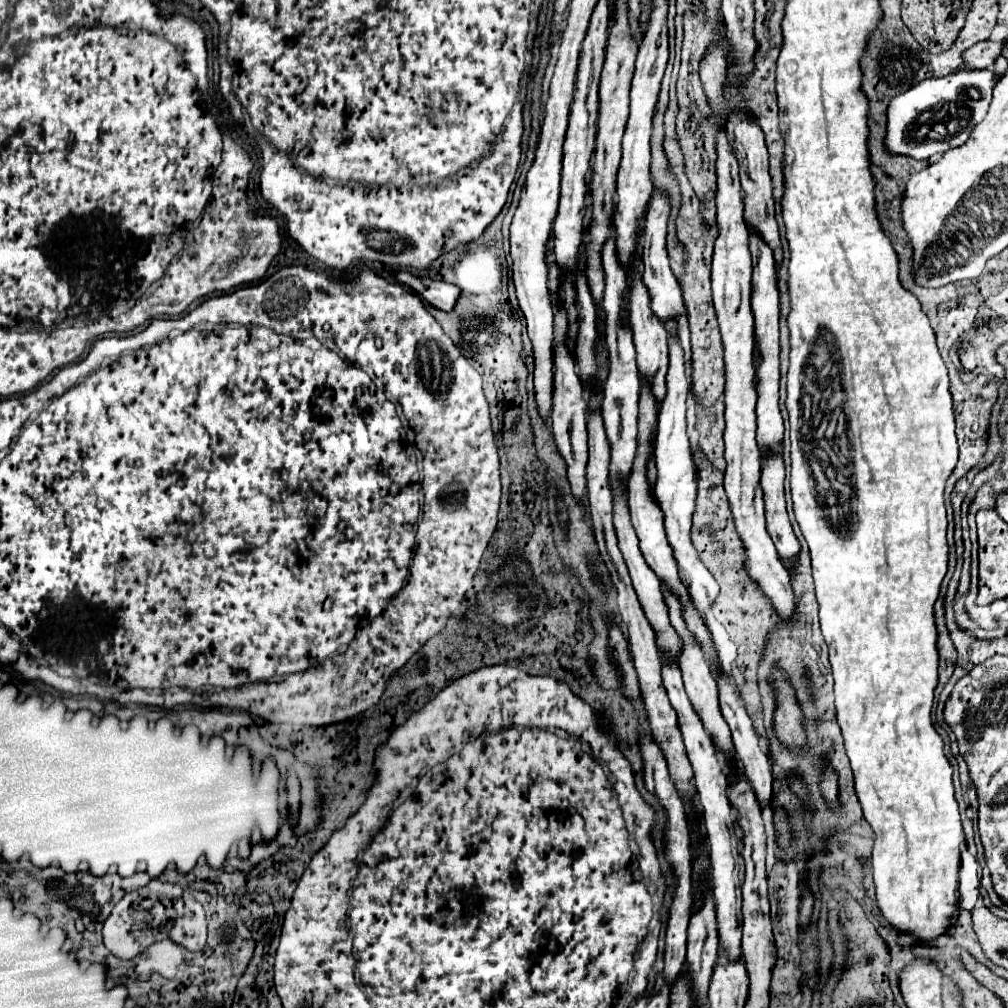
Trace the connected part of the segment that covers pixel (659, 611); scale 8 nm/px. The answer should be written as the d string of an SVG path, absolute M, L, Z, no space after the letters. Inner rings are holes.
M614 499L614 527L616 527L616 533L618 533L620 551L622 551L624 559L626 559L626 565L628 565L634 589L636 589L638 599L640 599L644 611L646 611L646 617L650 619L650 625L656 631L656 641L662 643L662 647L666 647L666 655L674 655L674 659L678 659L680 657L680 639L678 639L678 633L674 633L674 629L670 627L668 607L666 607L662 591L660 591L660 581L654 575L654 571L648 567L648 563L642 559L642 551L638 547L638 537L634 535L634 527L630 527L630 515L628 513L630 513L628 507L626 507L626 511L622 511L622 507L618 507L618 499Z

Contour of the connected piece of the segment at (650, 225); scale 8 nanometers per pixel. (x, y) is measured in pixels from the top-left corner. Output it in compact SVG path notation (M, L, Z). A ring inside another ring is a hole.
M654 191L652 201L650 201L650 211L646 213L646 235L642 237L642 263L644 263L642 283L648 289L652 311L662 323L666 323L670 319L678 321L682 315L686 315L682 289L680 289L680 283L678 283L678 279L674 277L674 273L670 269L670 261L668 261L668 255L666 255L666 221L668 221L668 213L670 213L670 205L668 205L666 195L660 195L660 193Z

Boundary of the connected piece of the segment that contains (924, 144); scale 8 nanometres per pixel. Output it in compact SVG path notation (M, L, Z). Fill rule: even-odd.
M960 69L946 77L924 79L902 95L896 95L886 109L886 151L912 159L930 159L952 147L960 147L970 137L974 125L984 119L994 83L998 79L988 69Z

